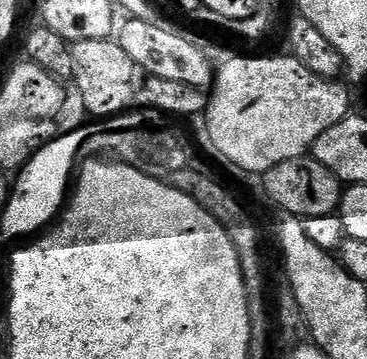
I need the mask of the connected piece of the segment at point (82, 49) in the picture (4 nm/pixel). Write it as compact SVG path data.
M117 39L76 40L72 44L72 81L78 87L82 104L94 118L109 118L123 115L139 99L144 83L144 73L128 53L119 46Z

